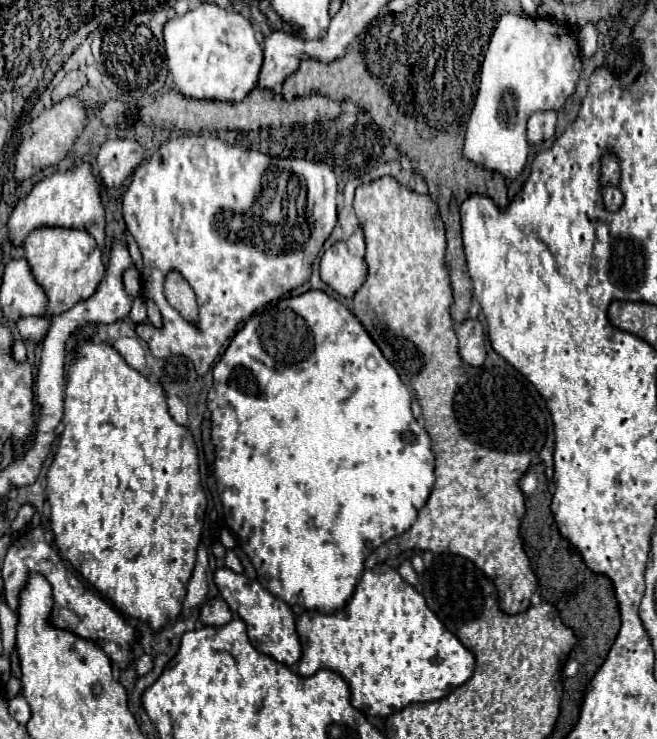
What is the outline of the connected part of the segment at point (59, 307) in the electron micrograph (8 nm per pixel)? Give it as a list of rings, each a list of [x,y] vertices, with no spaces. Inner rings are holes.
[[[36,228],[24,240],[24,258],[28,260],[36,282],[48,294],[48,316],[56,316],[80,300],[92,296],[104,278],[102,250],[86,230],[76,228]]]

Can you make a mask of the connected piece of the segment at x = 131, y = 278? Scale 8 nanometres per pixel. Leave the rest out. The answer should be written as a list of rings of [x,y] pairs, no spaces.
[[[130,266],[123,274],[124,288],[126,292],[136,298],[140,295],[141,291],[141,277],[140,273],[134,266]]]

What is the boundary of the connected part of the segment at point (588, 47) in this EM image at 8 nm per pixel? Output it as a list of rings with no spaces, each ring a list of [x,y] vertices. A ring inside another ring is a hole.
[[[586,24],[580,32],[578,32],[578,44],[582,50],[584,58],[592,58],[596,54],[596,26],[594,24]]]

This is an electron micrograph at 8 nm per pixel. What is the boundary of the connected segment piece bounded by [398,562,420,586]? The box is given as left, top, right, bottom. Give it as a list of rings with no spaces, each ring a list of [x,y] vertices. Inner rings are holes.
[[[404,562],[400,568],[398,568],[398,572],[400,572],[400,576],[408,582],[408,584],[412,584],[412,586],[416,586],[420,580],[418,580],[418,574],[414,572],[414,568],[412,568],[412,564],[410,562]]]

